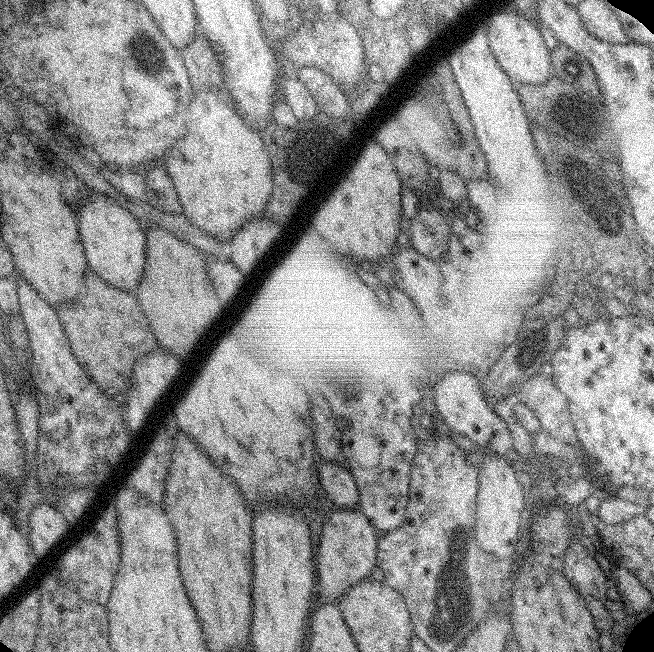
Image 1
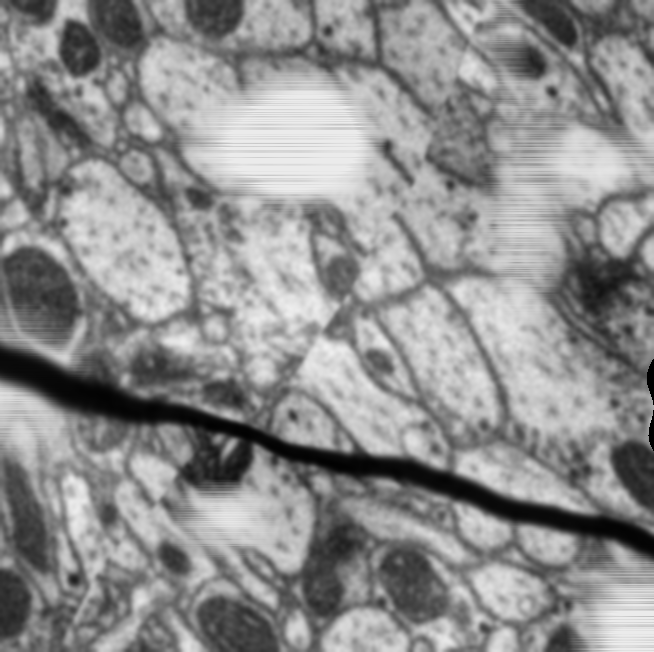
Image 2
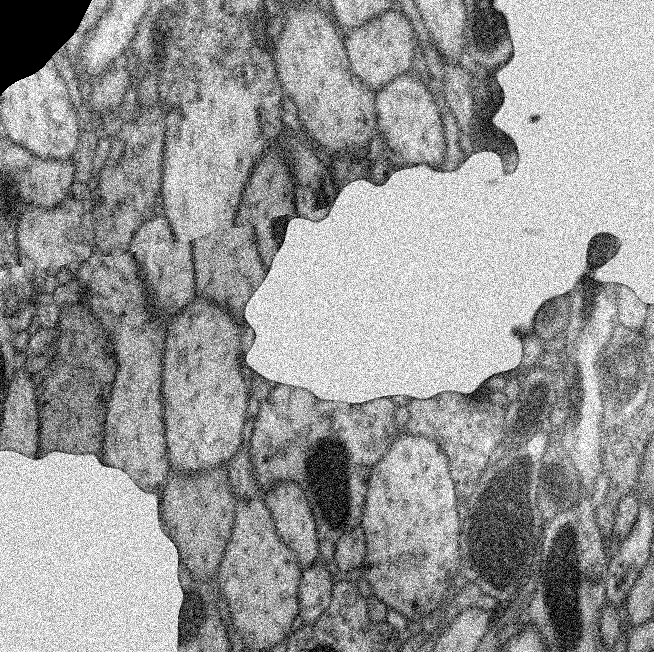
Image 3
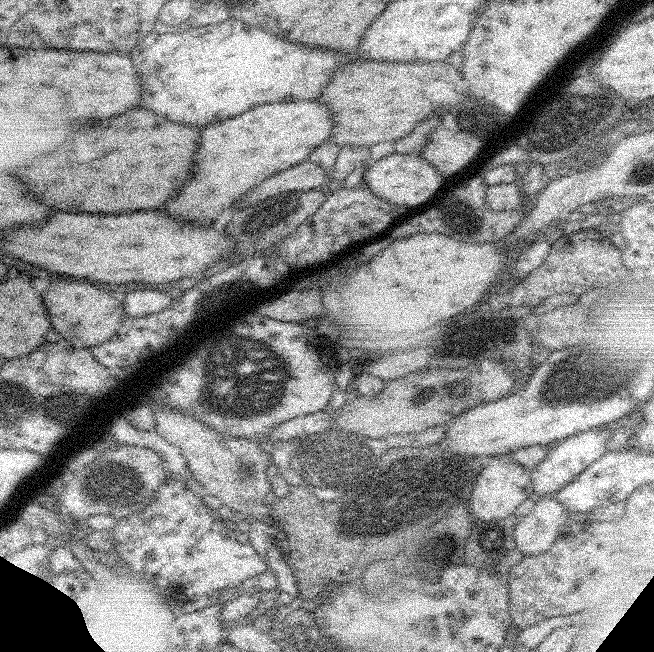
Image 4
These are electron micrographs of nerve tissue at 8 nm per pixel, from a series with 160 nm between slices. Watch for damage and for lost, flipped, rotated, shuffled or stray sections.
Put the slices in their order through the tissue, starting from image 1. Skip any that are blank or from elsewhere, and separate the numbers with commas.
1, 4, 2, 3

